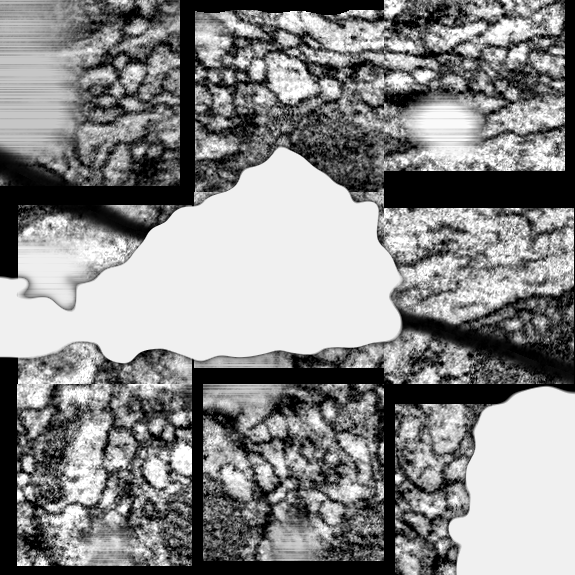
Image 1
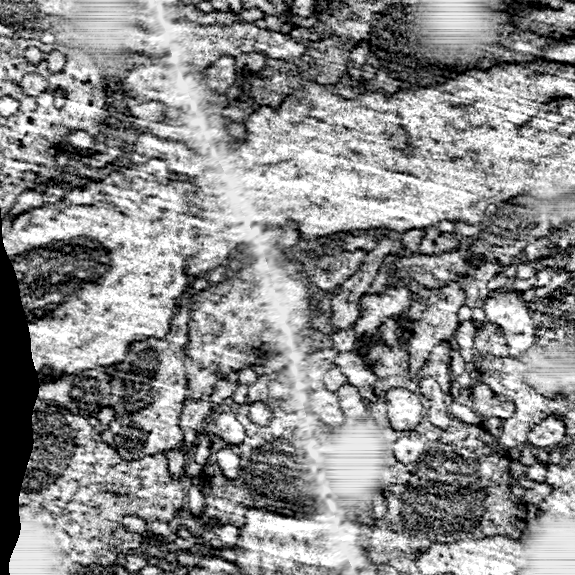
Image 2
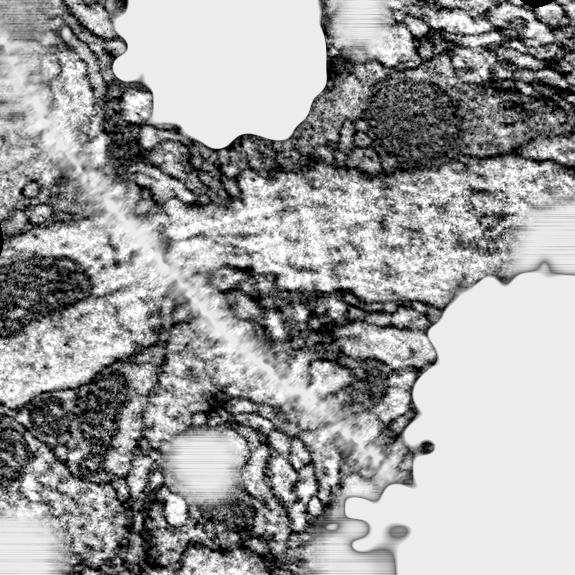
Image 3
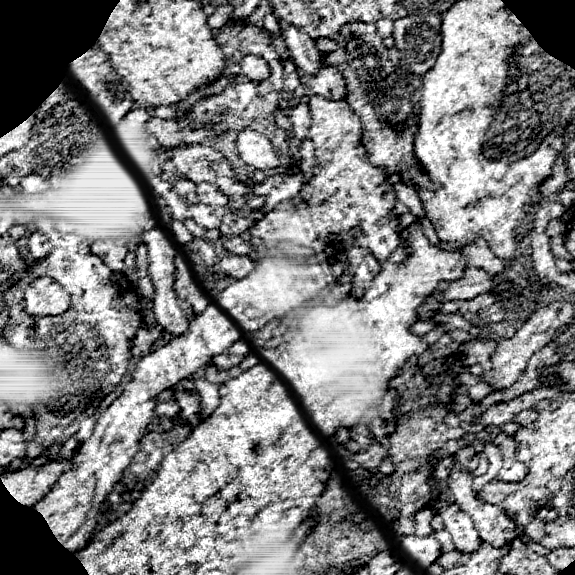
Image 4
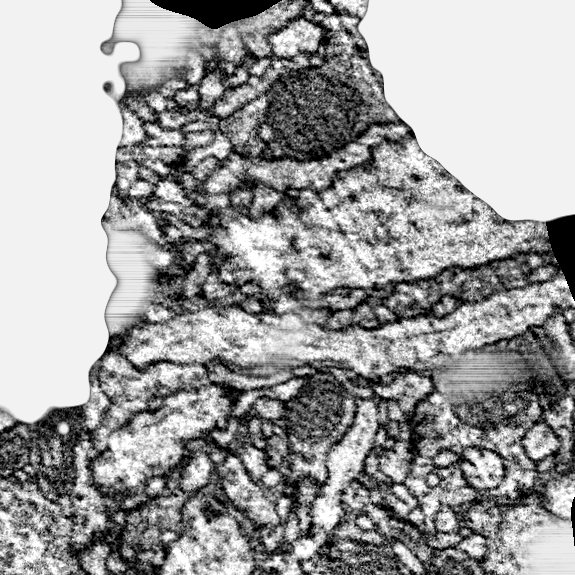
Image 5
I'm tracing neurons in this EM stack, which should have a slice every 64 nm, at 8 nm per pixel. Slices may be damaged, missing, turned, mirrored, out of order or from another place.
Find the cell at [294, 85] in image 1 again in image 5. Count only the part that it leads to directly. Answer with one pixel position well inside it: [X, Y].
[301, 36]

